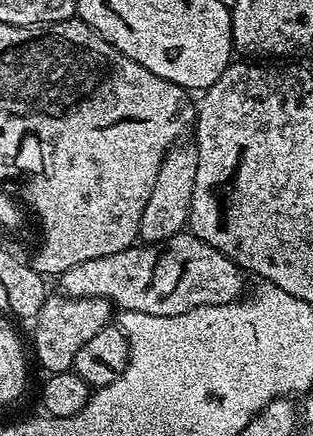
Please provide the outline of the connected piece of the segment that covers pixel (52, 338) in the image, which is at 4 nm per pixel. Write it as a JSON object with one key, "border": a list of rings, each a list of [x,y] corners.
{"border":[[[60,292],[49,293],[34,320],[36,331],[32,334],[32,346],[36,349],[41,368],[48,374],[72,370],[72,361],[74,356],[78,356],[78,348],[82,348],[86,340],[109,325],[113,318],[114,307],[104,298],[69,298]]]}

